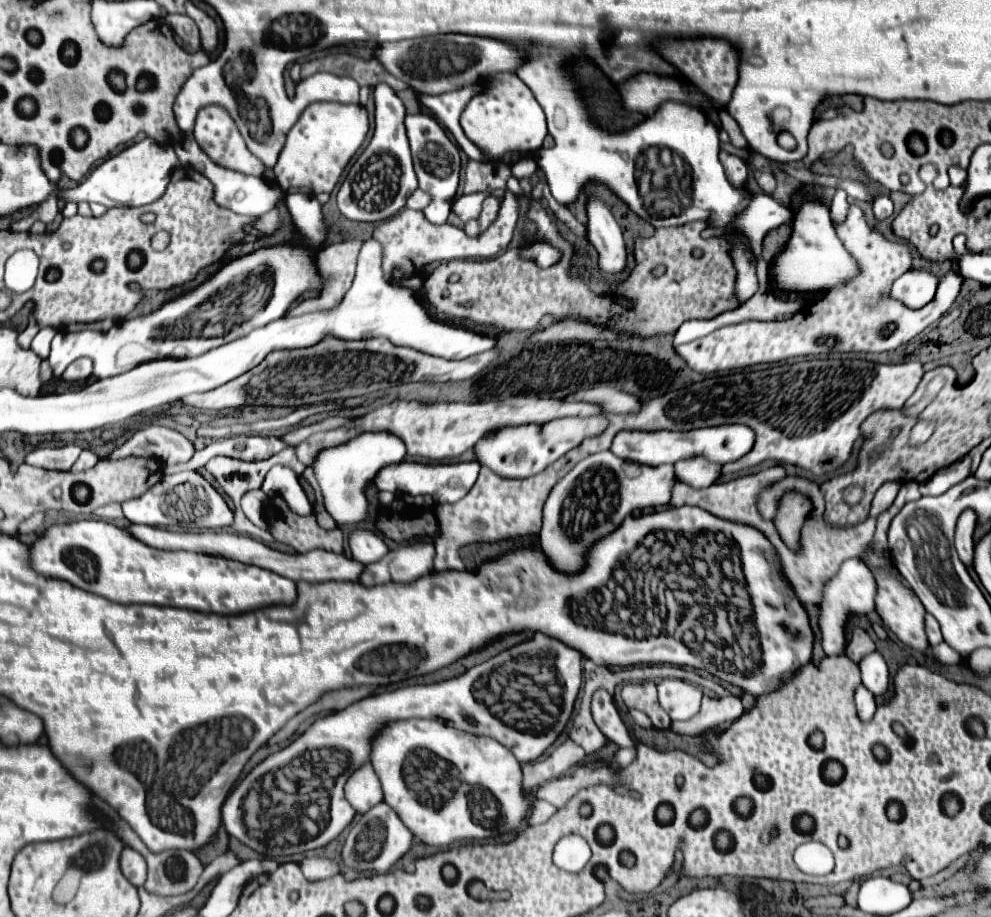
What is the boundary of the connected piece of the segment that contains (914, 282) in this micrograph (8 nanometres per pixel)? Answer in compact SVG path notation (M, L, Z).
M910 269L892 285L892 297L902 301L906 307L918 309L934 299L938 277L926 269Z

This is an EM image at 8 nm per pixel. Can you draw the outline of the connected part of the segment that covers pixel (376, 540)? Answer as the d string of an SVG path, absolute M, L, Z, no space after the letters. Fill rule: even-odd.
M360 527L352 529L348 533L348 545L350 545L352 557L364 565L376 563L388 553L388 547L380 537L380 533L372 529L360 529Z

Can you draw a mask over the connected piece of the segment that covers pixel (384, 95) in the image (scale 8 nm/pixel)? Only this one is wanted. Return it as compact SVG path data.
M376 85L374 89L376 101L376 129L370 145L362 151L356 163L350 167L346 181L338 191L338 209L344 217L352 221L384 221L396 215L406 199L418 189L416 173L412 167L410 145L406 137L406 107L402 99L394 93L390 85Z

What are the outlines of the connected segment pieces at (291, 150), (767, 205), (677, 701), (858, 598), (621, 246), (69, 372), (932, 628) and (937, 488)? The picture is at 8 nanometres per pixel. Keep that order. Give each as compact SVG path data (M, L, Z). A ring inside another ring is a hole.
M312 103L290 129L286 145L274 167L274 175L284 193L302 191L306 195L330 193L338 183L344 167L362 147L368 133L368 113L362 105Z
M756 193L752 197L752 203L748 205L746 213L740 213L736 217L736 227L742 229L742 233L746 233L746 237L752 237L754 247L758 251L766 231L786 225L790 221L792 221L792 211L788 207L780 205L772 197Z
M662 679L657 684L657 693L662 709L672 721L686 721L700 709L702 691L680 679Z
M848 559L840 573L828 581L824 589L824 601L820 603L820 629L824 635L824 651L830 657L840 657L846 651L848 639L846 639L846 621L850 615L868 615L874 611L874 595L876 595L876 581L872 577L872 571L866 567L862 559Z
M596 197L588 199L586 209L590 215L590 241L598 251L598 269L610 275L622 273L626 269L626 243L618 223Z
M76 359L68 365L60 379L64 381L86 381L92 377L92 361L90 359Z
M926 615L926 635L928 635L928 641L930 641L932 647L936 647L944 641L944 637L940 633L940 625L932 615Z
M964 457L952 465L940 469L932 479L920 485L922 496L937 496L948 491L953 485L963 481L971 474L971 458Z

